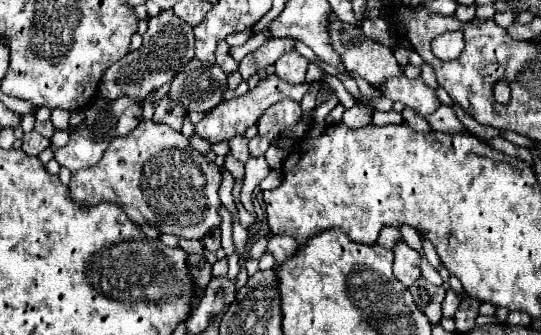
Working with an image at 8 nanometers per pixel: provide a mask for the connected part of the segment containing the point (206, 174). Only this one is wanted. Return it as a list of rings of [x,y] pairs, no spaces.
[[[152,120],[140,122],[128,136],[112,140],[108,150],[104,152],[104,158],[86,170],[72,172],[70,178],[70,196],[78,200],[78,204],[98,204],[98,202],[112,202],[118,204],[128,218],[142,226],[150,224],[156,226],[164,234],[174,234],[178,238],[204,238],[212,228],[220,226],[220,198],[218,188],[222,182],[220,168],[216,164],[208,164],[204,154],[194,150],[182,132],[176,132],[164,124],[156,124]]]

